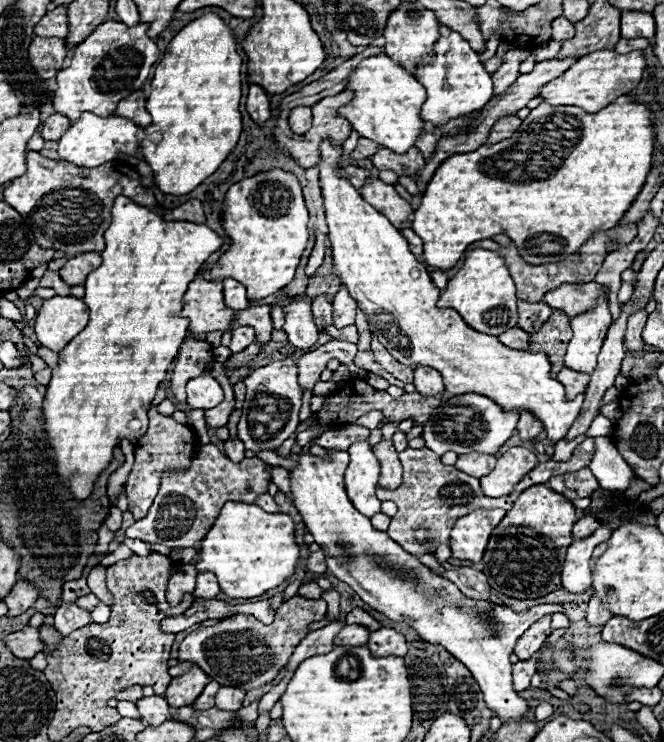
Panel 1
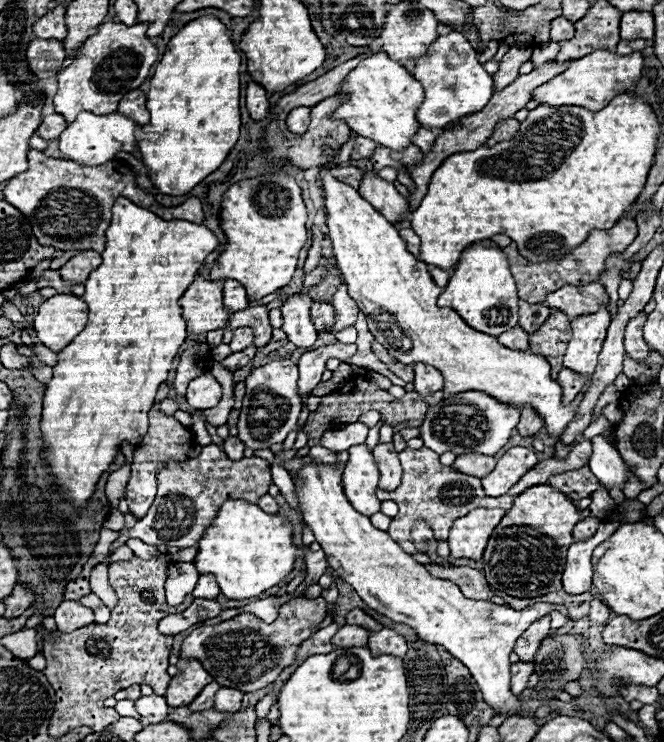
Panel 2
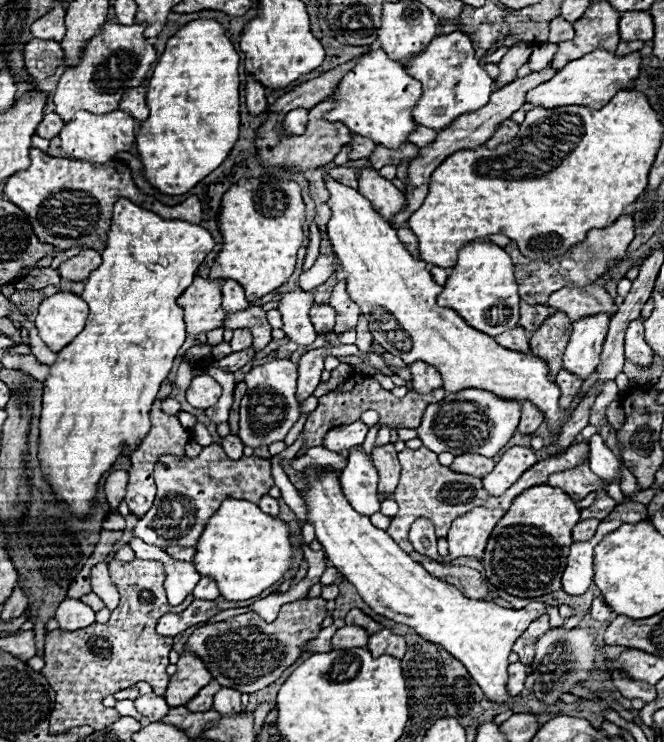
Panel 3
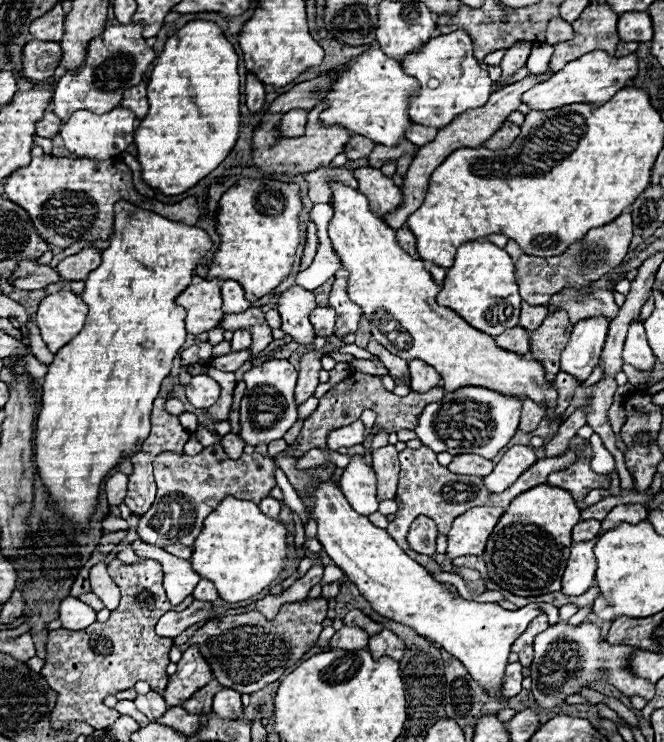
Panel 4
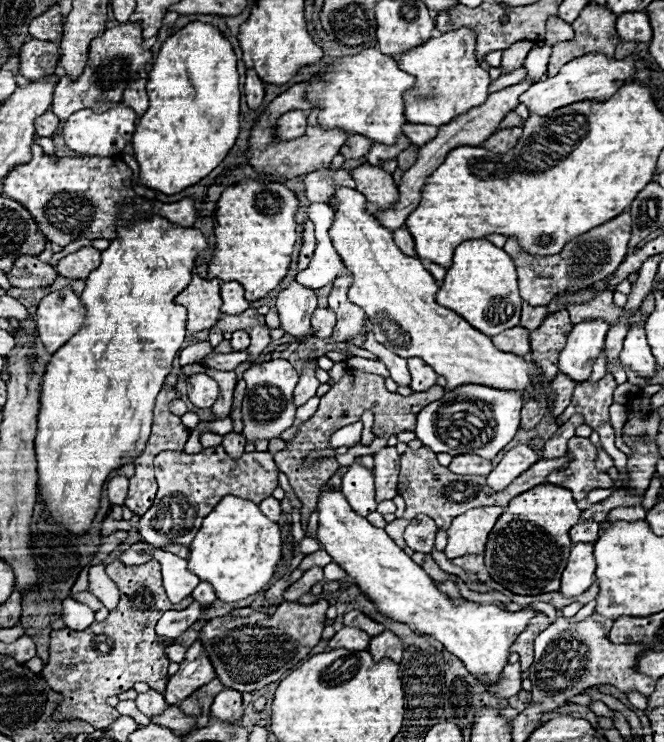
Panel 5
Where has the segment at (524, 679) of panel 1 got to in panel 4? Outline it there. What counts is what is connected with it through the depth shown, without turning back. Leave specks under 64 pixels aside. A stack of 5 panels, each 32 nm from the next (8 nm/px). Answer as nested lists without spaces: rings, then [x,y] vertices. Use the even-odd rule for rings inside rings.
[[[514,662],[506,668],[506,698],[512,698],[520,694],[522,690],[522,680],[524,680],[524,668],[520,662]]]

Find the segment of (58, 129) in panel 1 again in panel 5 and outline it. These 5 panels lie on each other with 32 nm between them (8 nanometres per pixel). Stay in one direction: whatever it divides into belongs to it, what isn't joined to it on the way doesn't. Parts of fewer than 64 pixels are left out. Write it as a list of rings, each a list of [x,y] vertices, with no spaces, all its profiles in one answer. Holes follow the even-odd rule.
[[[46,112],[42,114],[42,118],[38,118],[38,122],[34,122],[36,126],[36,136],[46,136],[46,138],[52,138],[56,128],[58,128],[60,120],[52,114],[52,112]]]

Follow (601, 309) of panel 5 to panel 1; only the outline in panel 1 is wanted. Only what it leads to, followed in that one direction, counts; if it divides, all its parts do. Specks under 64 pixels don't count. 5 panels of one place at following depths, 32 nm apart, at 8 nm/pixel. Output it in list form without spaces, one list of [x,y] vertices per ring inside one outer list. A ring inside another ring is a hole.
[[[588,282],[588,284],[564,284],[558,286],[556,290],[550,290],[544,294],[544,302],[554,308],[554,310],[562,310],[564,314],[568,314],[570,318],[590,310],[596,302],[600,294],[600,284],[596,282]]]

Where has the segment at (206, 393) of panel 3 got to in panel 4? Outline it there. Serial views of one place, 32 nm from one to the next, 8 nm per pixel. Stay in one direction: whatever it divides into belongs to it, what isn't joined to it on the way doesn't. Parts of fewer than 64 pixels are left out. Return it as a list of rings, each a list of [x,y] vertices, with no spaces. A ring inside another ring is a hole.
[[[206,374],[192,376],[186,388],[186,398],[194,408],[210,408],[220,398],[220,386]]]

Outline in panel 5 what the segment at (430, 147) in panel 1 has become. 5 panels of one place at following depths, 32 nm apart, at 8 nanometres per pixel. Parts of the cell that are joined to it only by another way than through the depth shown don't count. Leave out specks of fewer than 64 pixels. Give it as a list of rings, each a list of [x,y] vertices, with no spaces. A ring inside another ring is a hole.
[[[410,124],[410,126],[406,126],[406,130],[404,130],[404,136],[406,136],[406,138],[410,138],[410,142],[412,142],[412,144],[416,144],[416,146],[424,146],[426,142],[430,142],[430,140],[434,138],[436,130],[438,130],[436,126]]]

